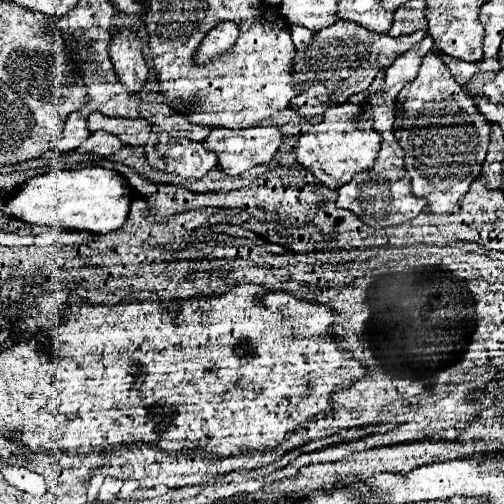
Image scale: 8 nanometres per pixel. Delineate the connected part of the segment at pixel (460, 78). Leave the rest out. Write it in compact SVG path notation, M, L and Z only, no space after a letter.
M441 54L443 62L451 68L451 76L459 82L459 84L467 84L469 78L479 70L477 64L471 64L471 62L457 62L455 58L449 58L447 54Z

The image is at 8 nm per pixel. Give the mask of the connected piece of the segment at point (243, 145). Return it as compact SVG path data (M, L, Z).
M255 126L255 128L213 128L211 134L203 140L205 148L215 152L219 156L219 166L229 174L229 176L239 176L247 170L251 170L253 166L259 164L269 164L281 142L283 136L279 132L277 126Z

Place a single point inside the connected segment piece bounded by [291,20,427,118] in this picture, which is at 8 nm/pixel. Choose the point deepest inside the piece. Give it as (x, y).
(346, 56)

